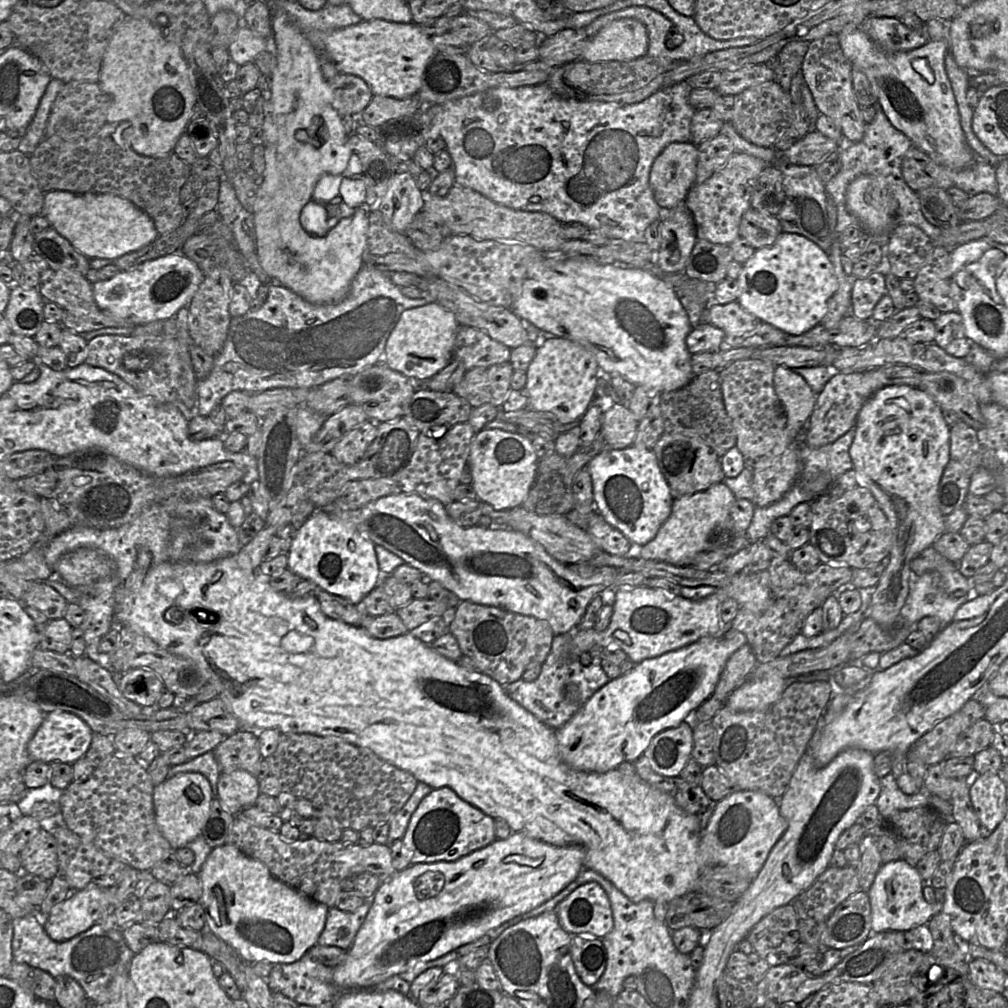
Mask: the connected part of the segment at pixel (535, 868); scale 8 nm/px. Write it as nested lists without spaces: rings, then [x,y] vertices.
[[[513,832],[508,839],[496,839],[496,841],[489,846],[477,850],[467,856],[461,857],[456,861],[411,864],[404,870],[396,872],[387,880],[383,880],[373,896],[371,908],[363,924],[358,930],[351,947],[347,950],[345,960],[333,967],[333,981],[341,988],[365,990],[362,988],[377,985],[389,977],[399,975],[400,973],[411,969],[417,963],[434,960],[460,946],[471,943],[483,936],[489,930],[497,928],[516,917],[532,911],[558,894],[584,869],[584,857],[585,852],[580,845],[571,844],[567,846],[555,846],[541,840],[531,838],[526,834]]]

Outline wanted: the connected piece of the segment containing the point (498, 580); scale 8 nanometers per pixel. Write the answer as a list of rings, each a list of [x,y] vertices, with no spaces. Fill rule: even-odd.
[[[415,493],[391,494],[356,510],[342,510],[335,504],[328,505],[323,510],[353,523],[358,531],[375,545],[399,556],[406,564],[420,570],[428,580],[439,582],[455,593],[461,601],[490,605],[546,621],[554,635],[576,630],[591,600],[603,590],[612,588],[619,576],[619,571],[614,567],[596,569],[589,577],[580,576],[566,564],[555,560],[540,544],[523,533],[479,525],[461,526],[448,516],[440,501],[426,499]]]

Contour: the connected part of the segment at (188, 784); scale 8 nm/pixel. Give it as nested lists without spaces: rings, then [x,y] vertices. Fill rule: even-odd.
[[[199,772],[179,773],[154,786],[155,821],[160,832],[174,851],[187,847],[191,841],[202,834],[212,800],[213,794],[210,782]]]

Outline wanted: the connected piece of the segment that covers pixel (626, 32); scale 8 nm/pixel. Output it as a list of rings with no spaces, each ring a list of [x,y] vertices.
[[[621,18],[588,39],[581,59],[587,62],[629,61],[645,56],[647,49],[648,35],[644,24]]]

